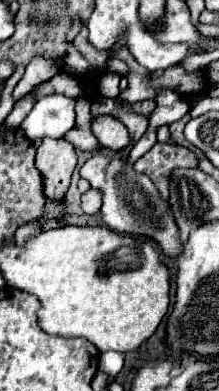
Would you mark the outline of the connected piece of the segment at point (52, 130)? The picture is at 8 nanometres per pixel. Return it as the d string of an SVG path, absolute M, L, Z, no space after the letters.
M54 93L40 97L22 123L22 131L32 141L52 137L62 139L74 127L74 105L76 99Z

